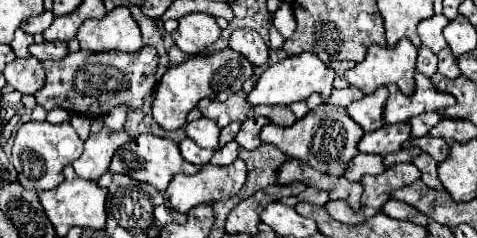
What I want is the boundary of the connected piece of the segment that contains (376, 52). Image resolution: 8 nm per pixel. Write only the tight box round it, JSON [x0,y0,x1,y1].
[344,41,418,95]

